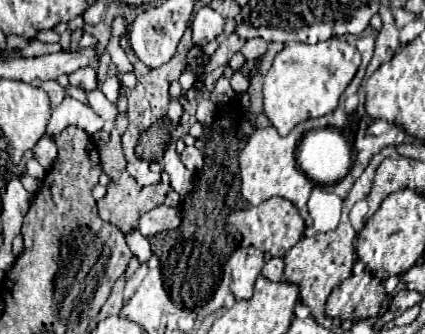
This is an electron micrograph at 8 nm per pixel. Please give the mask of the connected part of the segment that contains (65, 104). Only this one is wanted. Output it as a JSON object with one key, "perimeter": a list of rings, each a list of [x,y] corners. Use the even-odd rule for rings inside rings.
{"perimeter":[[[66,96],[60,106],[56,106],[52,110],[52,116],[50,116],[50,122],[46,126],[46,136],[50,140],[56,140],[60,136],[60,132],[68,126],[78,126],[82,128],[84,132],[92,134],[98,134],[102,128],[104,128],[104,120],[100,116],[96,116],[96,112],[92,112],[90,106]]]}

